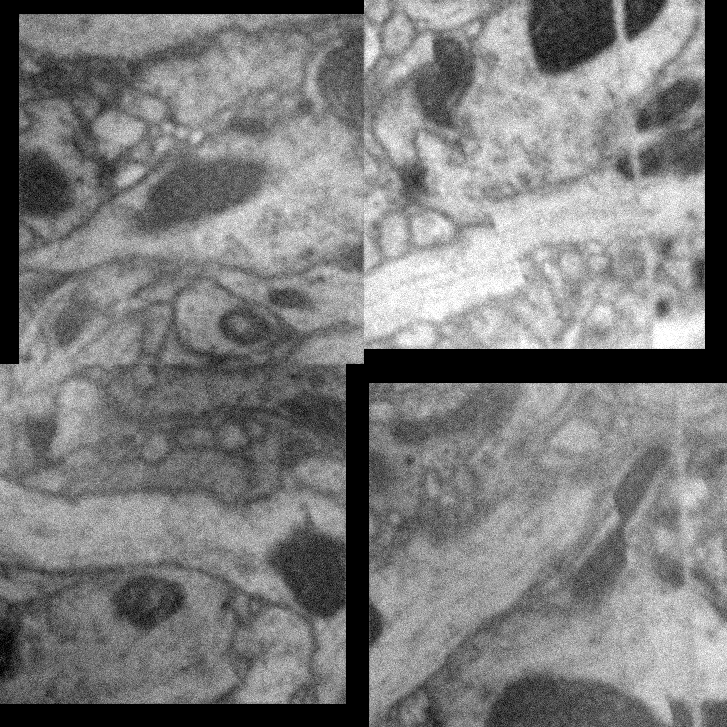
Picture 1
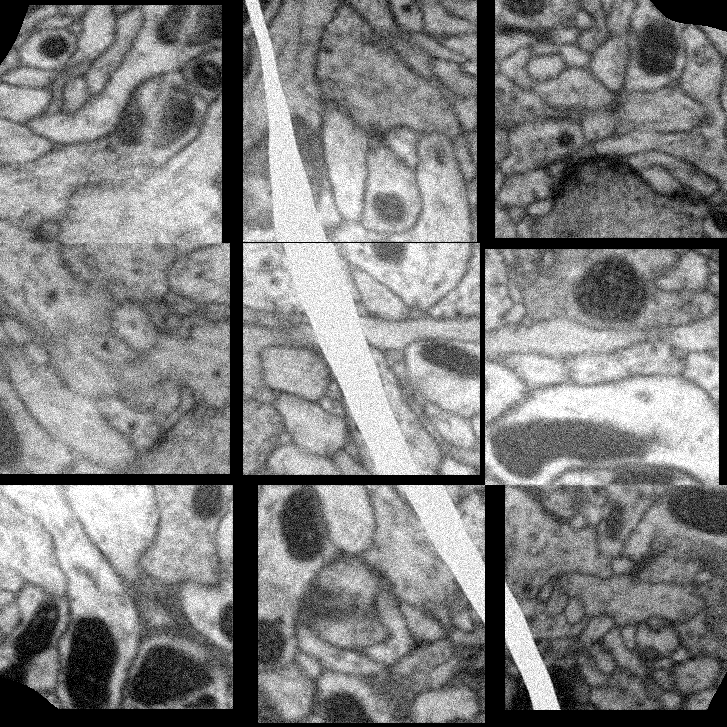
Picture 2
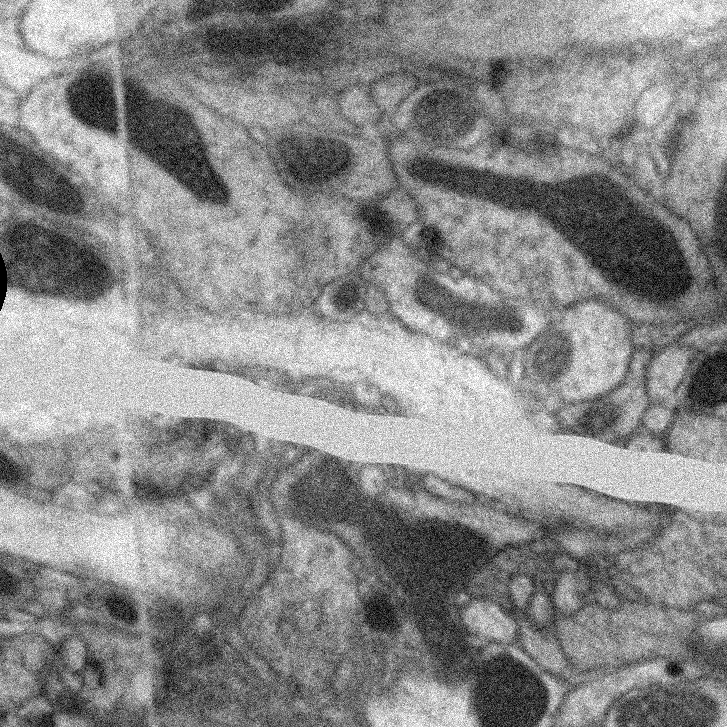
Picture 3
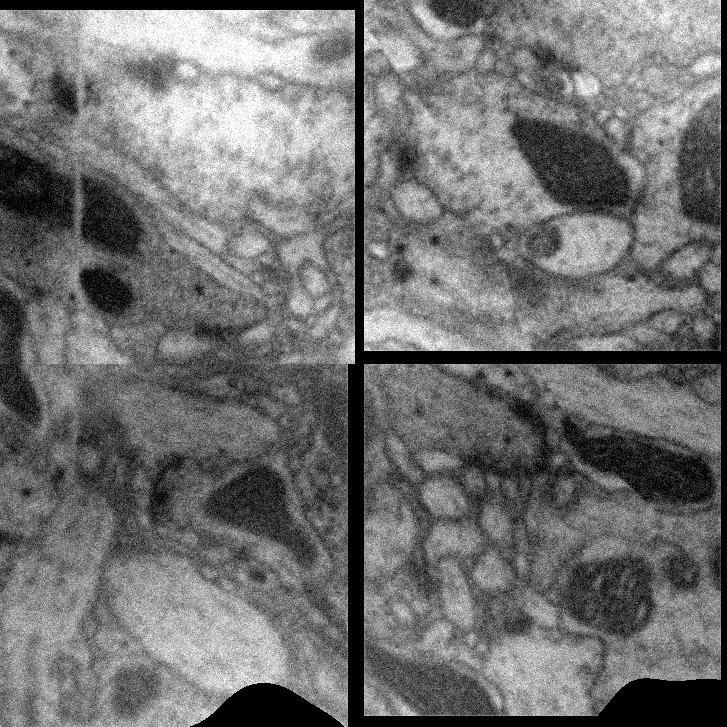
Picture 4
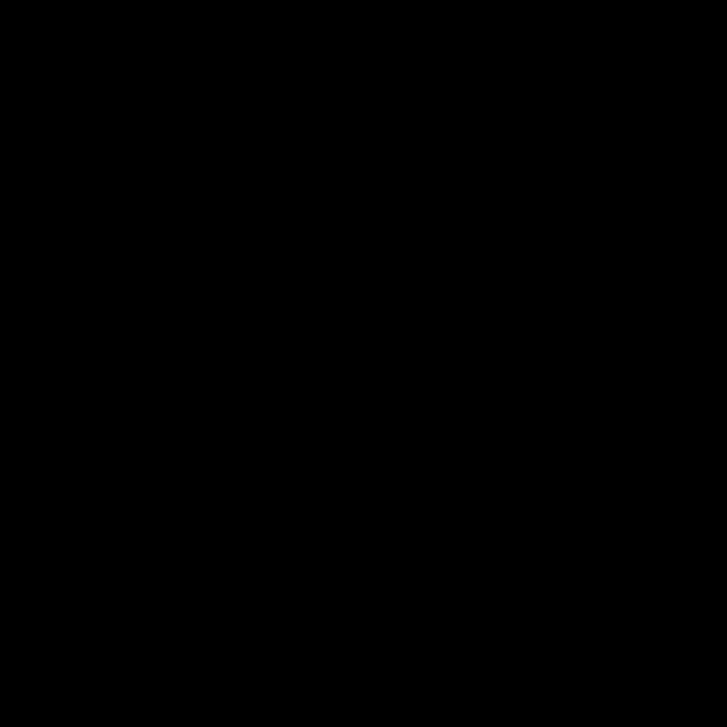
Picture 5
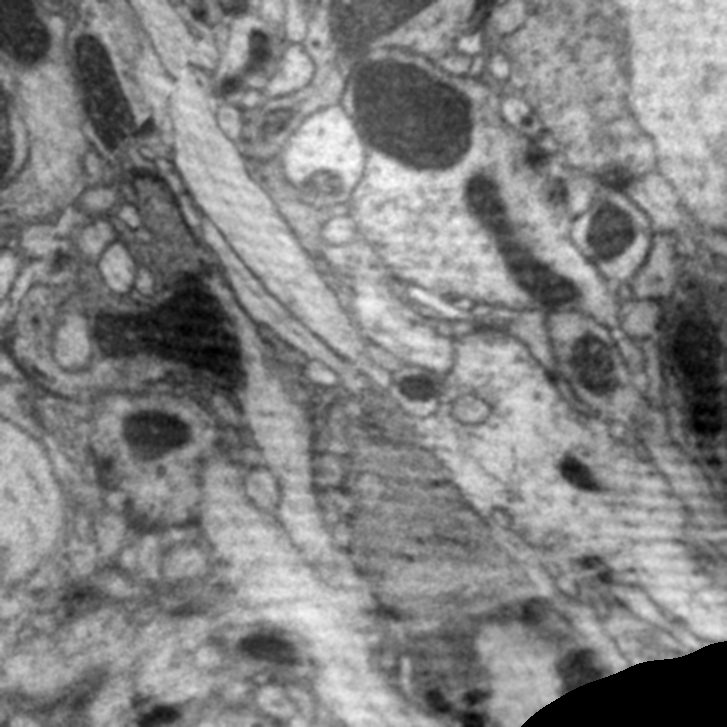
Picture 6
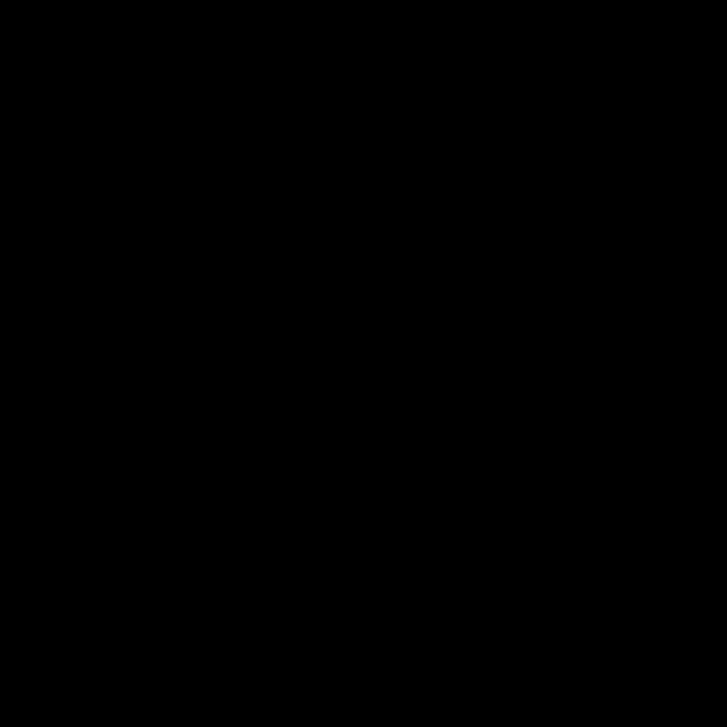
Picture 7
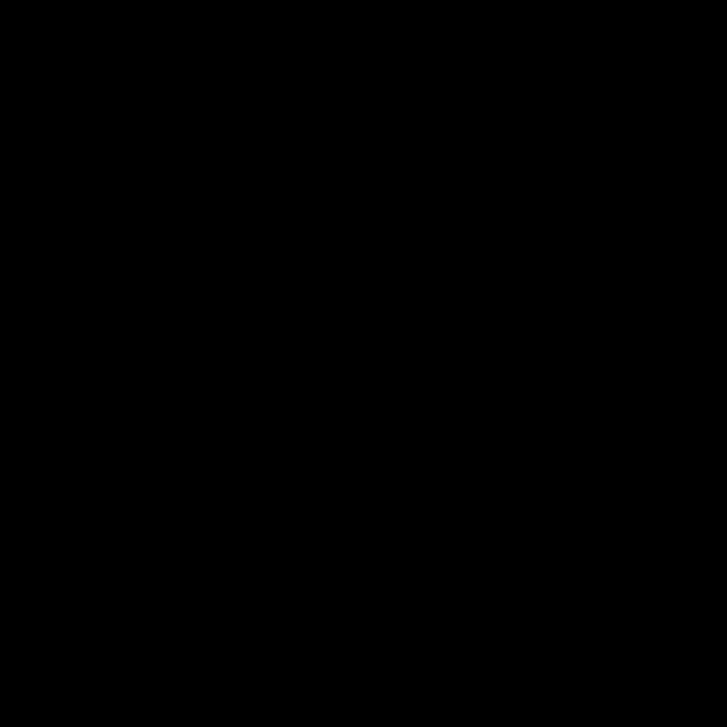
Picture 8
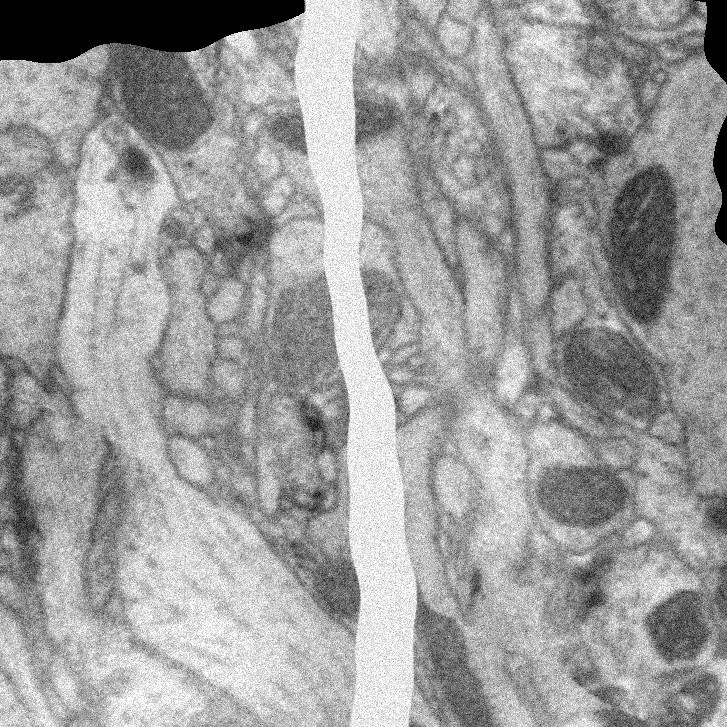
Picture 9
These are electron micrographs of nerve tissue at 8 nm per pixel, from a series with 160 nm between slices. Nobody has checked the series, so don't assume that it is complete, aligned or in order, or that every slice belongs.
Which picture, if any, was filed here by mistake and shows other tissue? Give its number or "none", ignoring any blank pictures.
2

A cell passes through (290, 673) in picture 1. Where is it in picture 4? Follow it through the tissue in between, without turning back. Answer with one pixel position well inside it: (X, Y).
(546, 682)

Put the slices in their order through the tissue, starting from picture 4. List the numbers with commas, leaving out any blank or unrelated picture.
4, 6, 3, 1, 9

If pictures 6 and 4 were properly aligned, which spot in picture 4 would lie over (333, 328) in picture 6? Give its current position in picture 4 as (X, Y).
(345, 283)

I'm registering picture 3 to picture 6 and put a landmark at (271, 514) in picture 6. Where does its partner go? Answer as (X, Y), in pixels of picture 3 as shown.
(233, 556)

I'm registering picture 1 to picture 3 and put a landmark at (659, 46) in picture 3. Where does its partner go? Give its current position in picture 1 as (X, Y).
(120, 59)

